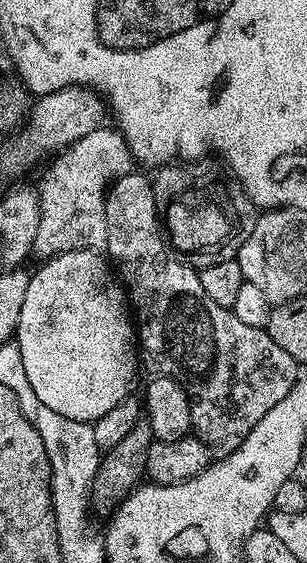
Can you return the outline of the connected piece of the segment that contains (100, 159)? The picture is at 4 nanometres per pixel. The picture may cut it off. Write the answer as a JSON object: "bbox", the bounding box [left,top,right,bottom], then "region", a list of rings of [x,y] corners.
{"bbox":[33,127,136,259],"region":[[[100,127],[96,131],[88,131],[84,139],[80,139],[69,149],[61,150],[53,158],[54,163],[47,167],[42,182],[36,185],[38,202],[40,203],[40,223],[36,227],[33,252],[39,253],[42,259],[49,259],[64,252],[106,253],[108,231],[106,230],[106,190],[111,184],[123,177],[125,173],[133,173],[136,162],[130,153],[125,137],[117,128]]]}

